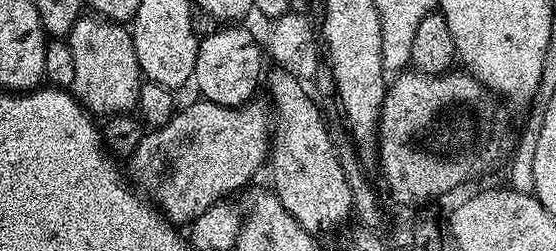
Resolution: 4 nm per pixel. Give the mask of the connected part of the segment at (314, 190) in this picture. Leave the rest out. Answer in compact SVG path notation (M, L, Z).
M276 67L271 77L265 80L265 92L271 95L270 107L273 109L273 139L269 149L269 169L271 168L271 184L277 199L306 232L320 234L331 232L338 224L347 220L347 215L352 215L354 206L353 193L349 188L348 179L338 161L337 144L331 141L331 132L323 121L317 105L311 101L311 96L306 92L304 81L299 80L285 69Z

